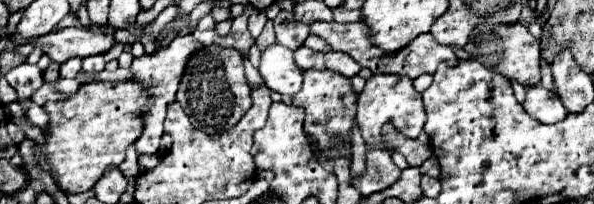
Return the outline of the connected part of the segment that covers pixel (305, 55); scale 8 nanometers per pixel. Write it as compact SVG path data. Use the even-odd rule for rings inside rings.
M299 46L299 48L293 52L293 58L295 58L295 62L297 62L297 66L299 66L301 70L325 66L325 64L323 64L323 54L313 52L313 50L305 48L305 46Z

